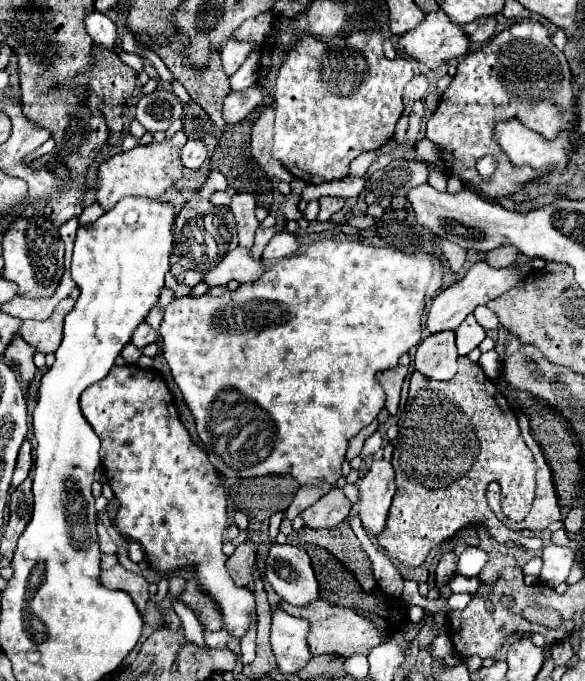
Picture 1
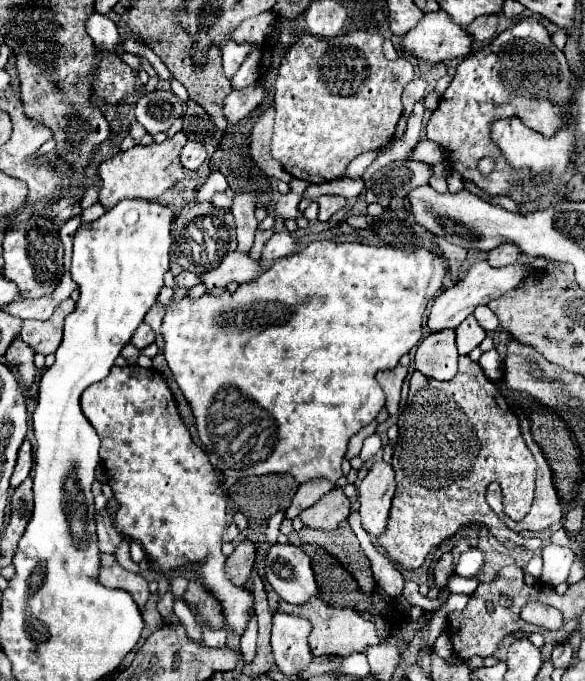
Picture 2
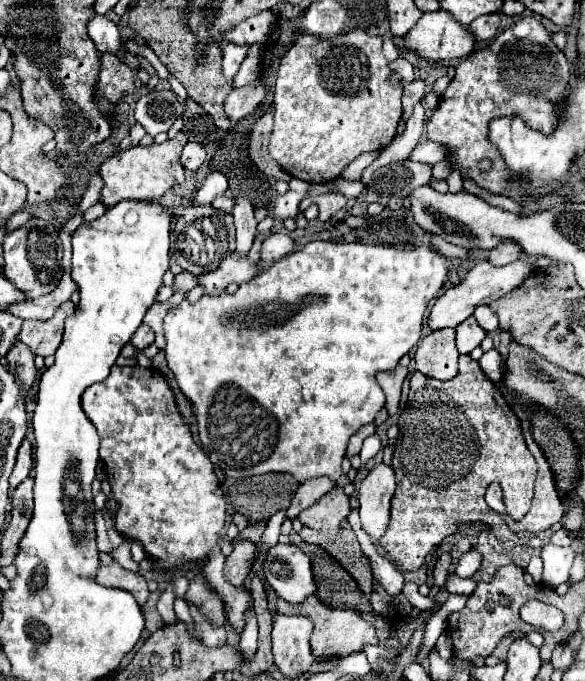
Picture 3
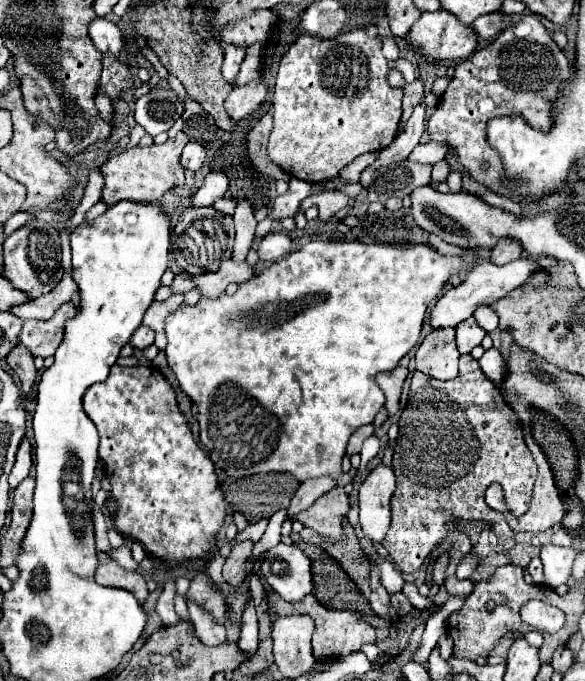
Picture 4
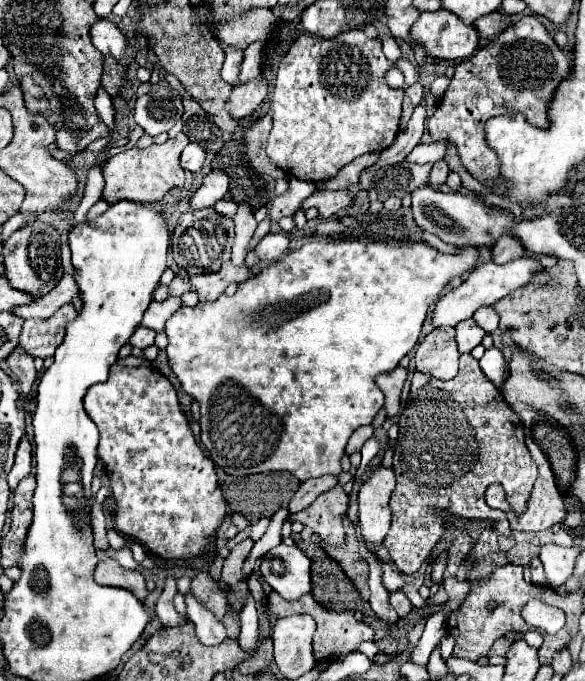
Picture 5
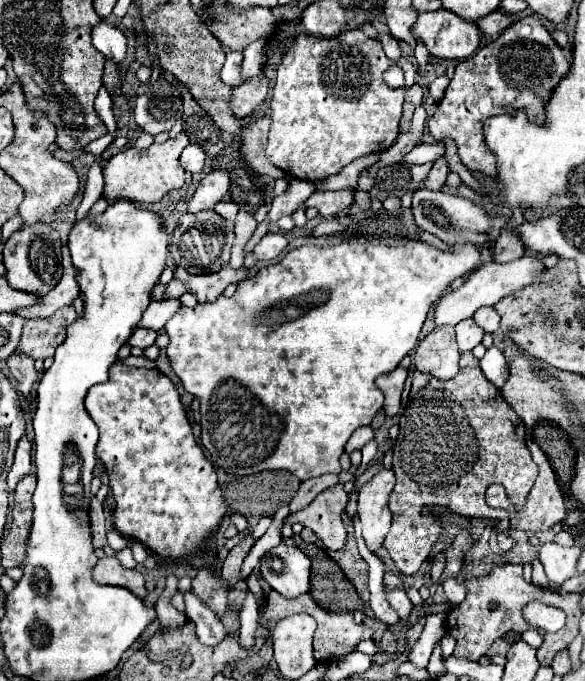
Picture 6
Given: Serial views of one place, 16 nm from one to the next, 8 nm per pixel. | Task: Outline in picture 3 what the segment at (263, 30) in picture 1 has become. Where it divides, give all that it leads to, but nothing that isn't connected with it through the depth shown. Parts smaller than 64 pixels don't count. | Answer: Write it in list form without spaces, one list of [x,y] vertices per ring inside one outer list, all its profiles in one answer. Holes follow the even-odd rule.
[[[270,10],[258,12],[256,16],[250,16],[248,20],[242,20],[238,26],[232,26],[224,32],[224,42],[232,44],[254,44],[254,42],[266,42],[268,26],[276,22],[276,16]]]

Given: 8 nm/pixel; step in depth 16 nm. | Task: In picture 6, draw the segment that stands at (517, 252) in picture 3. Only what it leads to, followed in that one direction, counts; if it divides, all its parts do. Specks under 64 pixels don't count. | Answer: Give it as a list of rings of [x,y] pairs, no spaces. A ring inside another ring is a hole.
[[[514,214],[510,218],[510,222],[502,228],[498,240],[496,240],[496,262],[510,262],[516,258],[522,258],[526,254],[526,246],[522,242],[522,238],[518,236],[516,228],[524,222],[522,214]]]

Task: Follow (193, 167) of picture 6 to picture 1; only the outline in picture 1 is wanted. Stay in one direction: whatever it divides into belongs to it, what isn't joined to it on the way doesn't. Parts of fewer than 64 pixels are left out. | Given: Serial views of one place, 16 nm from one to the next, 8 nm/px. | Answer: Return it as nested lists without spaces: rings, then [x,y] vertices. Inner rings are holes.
[[[188,140],[182,148],[182,164],[190,170],[198,170],[206,160],[206,148],[200,140]]]

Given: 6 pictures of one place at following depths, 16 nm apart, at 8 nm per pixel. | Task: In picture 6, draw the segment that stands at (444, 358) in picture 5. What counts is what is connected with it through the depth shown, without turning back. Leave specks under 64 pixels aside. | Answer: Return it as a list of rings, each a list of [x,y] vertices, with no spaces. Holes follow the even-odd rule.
[[[452,326],[434,328],[418,346],[414,366],[420,372],[432,374],[440,380],[448,380],[458,372],[460,352],[456,348],[456,336]]]

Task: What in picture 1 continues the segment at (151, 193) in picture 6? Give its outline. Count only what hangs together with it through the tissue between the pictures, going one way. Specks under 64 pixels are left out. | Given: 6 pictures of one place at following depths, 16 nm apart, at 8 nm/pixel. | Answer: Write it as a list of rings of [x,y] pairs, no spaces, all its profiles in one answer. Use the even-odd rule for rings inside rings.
[[[176,132],[172,138],[166,138],[164,142],[152,142],[148,146],[134,146],[128,152],[118,152],[116,156],[108,158],[98,168],[98,204],[108,210],[124,196],[142,196],[142,198],[160,198],[172,184],[176,184],[182,178],[182,162],[180,162],[180,150],[186,144],[186,134]]]

